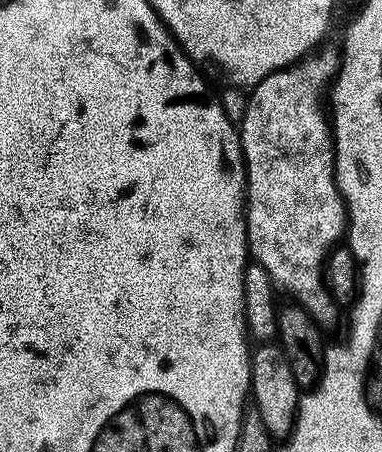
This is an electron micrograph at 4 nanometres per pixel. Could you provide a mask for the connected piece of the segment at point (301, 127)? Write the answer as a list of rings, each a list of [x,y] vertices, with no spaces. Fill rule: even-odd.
[[[321,48],[292,66],[269,74],[248,91],[246,111],[239,123],[241,155],[245,157],[245,231],[252,261],[267,268],[267,276],[271,276],[274,287],[282,295],[290,294],[296,305],[302,306],[325,328],[339,313],[337,302],[325,286],[325,259],[347,230],[345,201],[337,187],[333,163],[331,118],[326,111],[325,114],[321,111],[323,95],[330,89],[338,65],[338,51]]]

